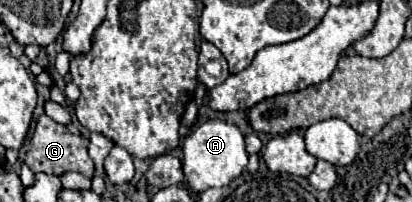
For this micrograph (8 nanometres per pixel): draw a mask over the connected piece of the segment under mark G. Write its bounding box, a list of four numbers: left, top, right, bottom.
[28,115,94,179]

